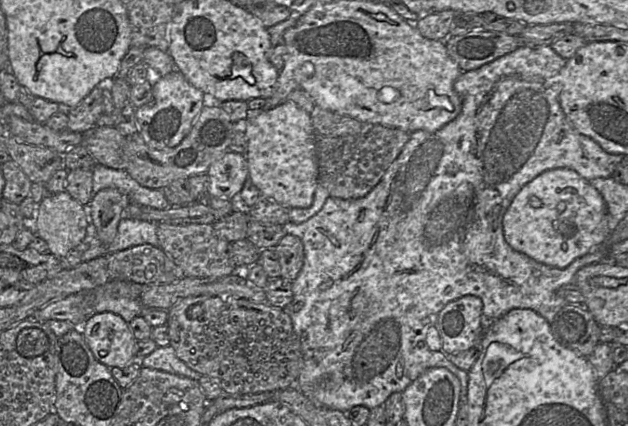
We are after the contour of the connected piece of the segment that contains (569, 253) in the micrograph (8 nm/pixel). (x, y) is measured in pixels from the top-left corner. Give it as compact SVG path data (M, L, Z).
M560 167L544 171L517 193L503 218L503 233L508 245L538 263L566 268L574 260L590 253L608 241L606 204L597 189L570 168Z

